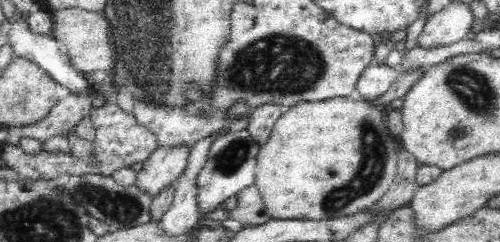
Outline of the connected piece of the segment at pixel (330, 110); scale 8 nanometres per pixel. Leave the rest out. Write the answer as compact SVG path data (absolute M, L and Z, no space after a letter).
M351 94L327 102L301 102L299 106L285 110L275 122L271 138L257 154L255 186L271 220L325 220L373 206L389 192L397 172L399 154L395 152L395 138L389 134L381 110L371 108Z

